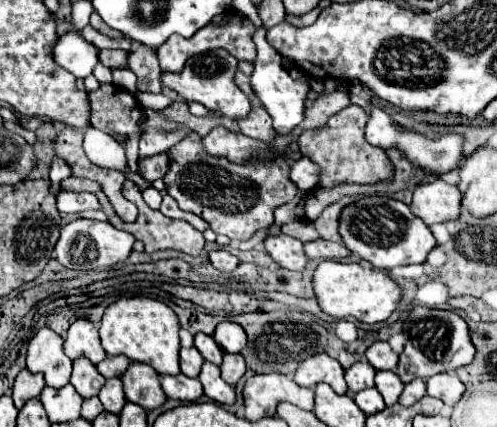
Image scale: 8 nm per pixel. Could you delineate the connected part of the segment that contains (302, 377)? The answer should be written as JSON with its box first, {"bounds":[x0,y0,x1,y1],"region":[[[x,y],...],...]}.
{"bounds":[295,353,349,395],"region":[[[325,353],[311,355],[309,359],[305,359],[295,373],[295,383],[299,387],[315,387],[319,383],[327,383],[339,395],[345,395],[349,391],[343,379],[341,363]]]}

